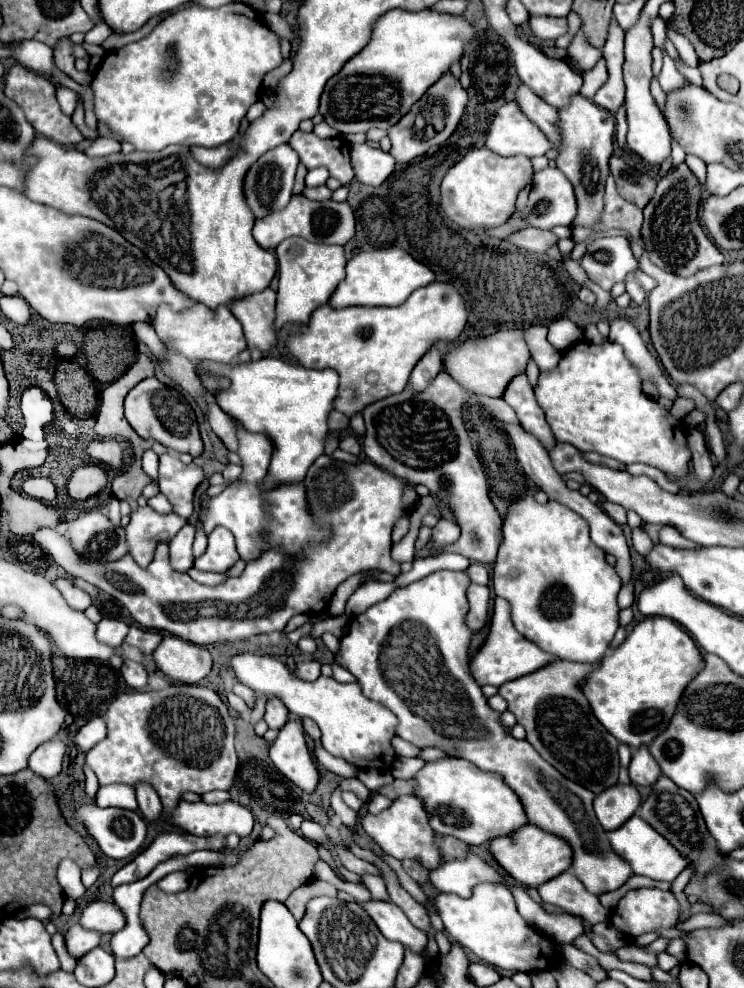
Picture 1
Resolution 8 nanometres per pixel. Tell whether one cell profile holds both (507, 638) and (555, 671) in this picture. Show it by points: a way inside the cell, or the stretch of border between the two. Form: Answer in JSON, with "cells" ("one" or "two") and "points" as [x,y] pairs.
{"cells":"two","points":[[498,687],[506,682],[520,678],[520,676],[531,674],[557,659]]}

